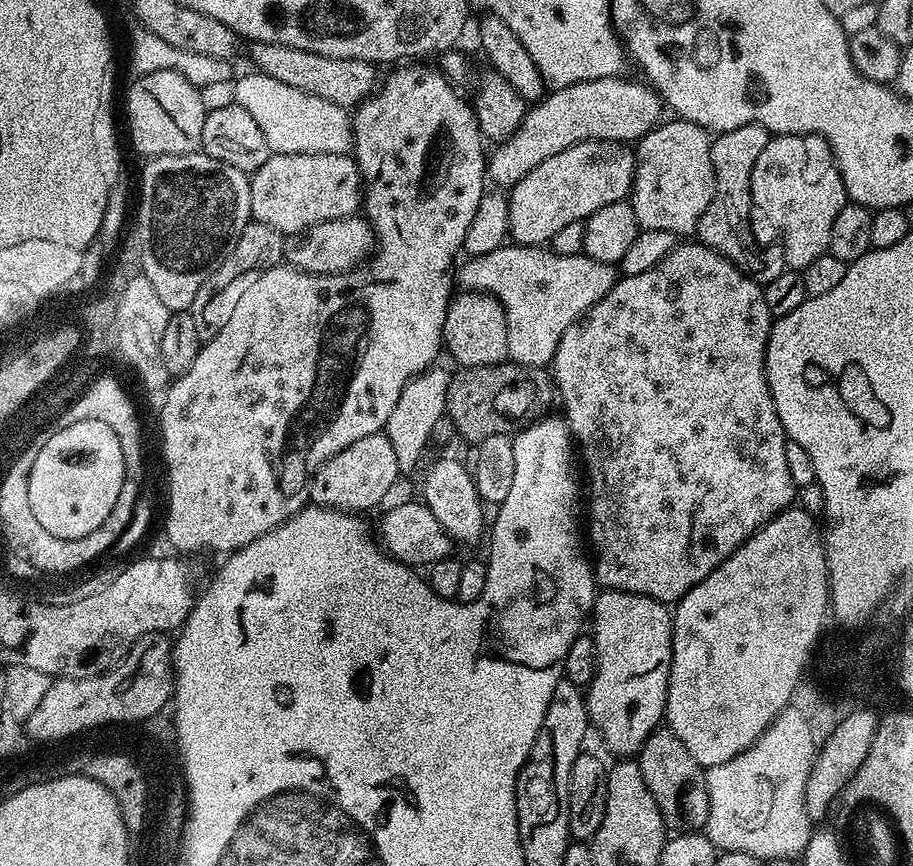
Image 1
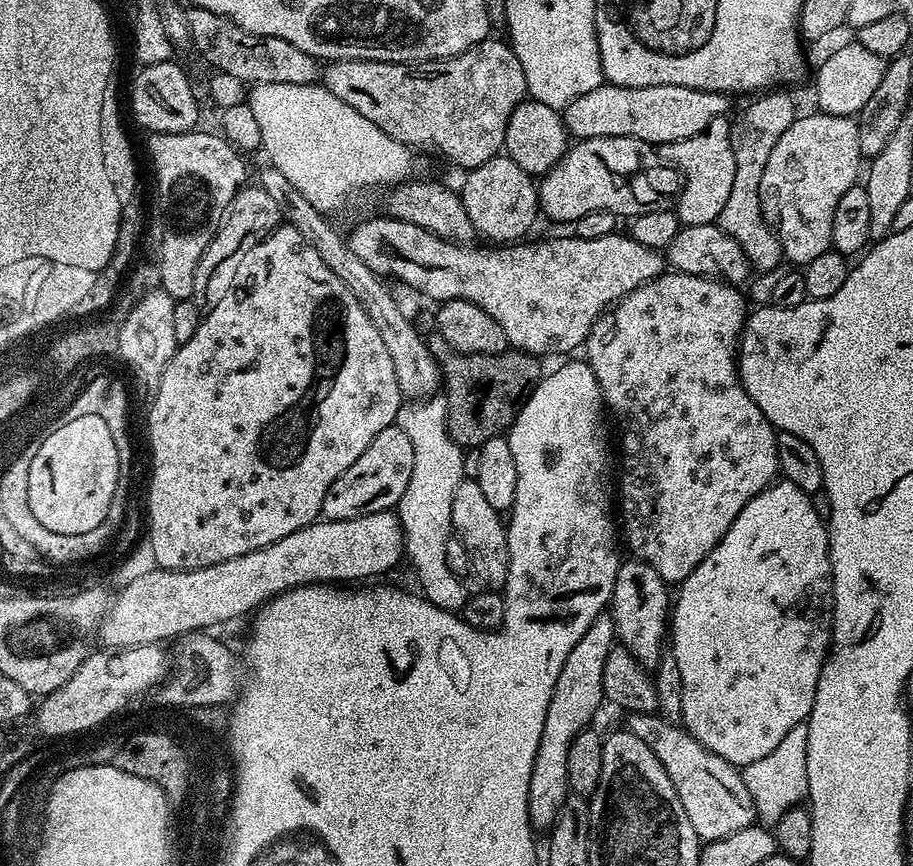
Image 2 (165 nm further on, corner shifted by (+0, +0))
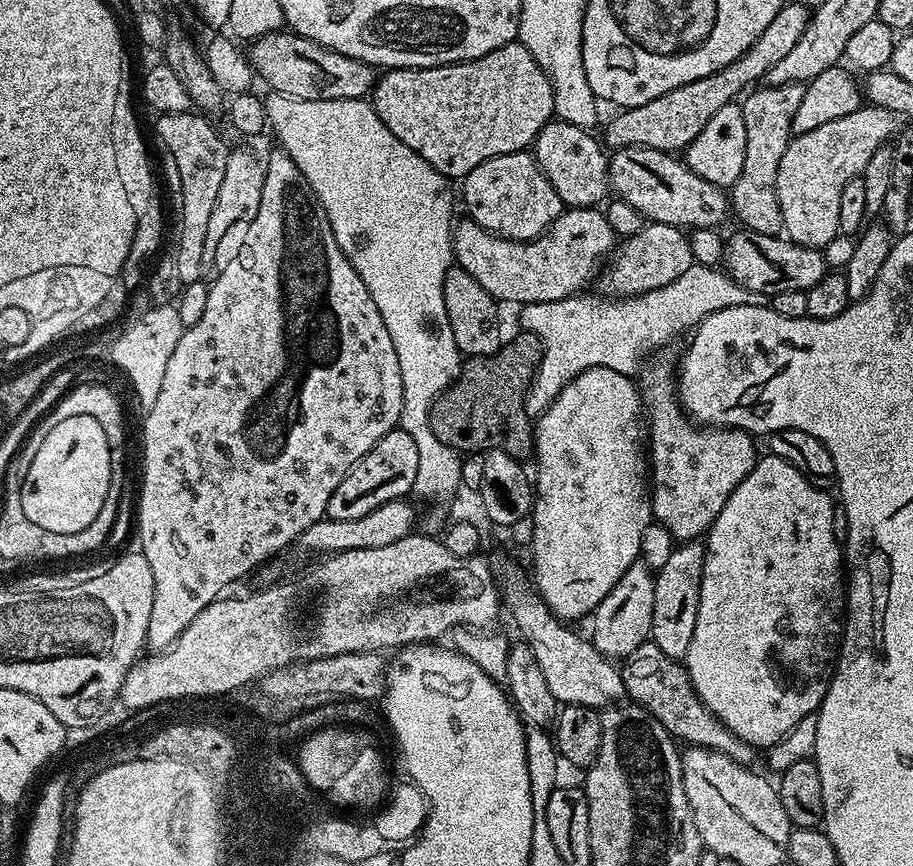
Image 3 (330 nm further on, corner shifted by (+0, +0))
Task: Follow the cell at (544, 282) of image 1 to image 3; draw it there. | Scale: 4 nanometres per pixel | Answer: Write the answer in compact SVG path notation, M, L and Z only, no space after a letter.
M645 223L644 229L638 234L623 237L607 261L607 295L623 298L658 290L658 286L666 286L666 282L674 282L674 278L679 278L685 270L690 270L692 263L692 247L688 236L681 229L675 224Z

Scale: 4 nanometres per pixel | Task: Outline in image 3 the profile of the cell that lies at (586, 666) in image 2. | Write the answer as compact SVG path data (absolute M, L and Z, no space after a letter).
M637 562L630 566L630 570L626 570L626 574L622 574L622 578L618 578L614 590L610 590L606 598L602 598L602 602L590 616L590 639L601 654L609 658L629 656L651 637L655 581L653 569L643 562Z

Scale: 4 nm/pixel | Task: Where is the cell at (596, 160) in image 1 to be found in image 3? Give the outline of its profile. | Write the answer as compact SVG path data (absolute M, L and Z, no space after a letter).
M617 148L611 153L608 161L608 183L611 191L615 193L617 197L626 202L630 202L630 206L634 206L645 218L649 221L658 224L675 224L677 228L681 230L691 230L694 228L716 228L720 226L720 223L724 220L724 215L729 215L730 212L730 200L726 195L725 189L714 186L710 182L706 182L706 178L702 178L698 174L694 174L694 170L690 170L688 165L684 163L683 159L677 158L675 155L667 152L659 152L653 148Z

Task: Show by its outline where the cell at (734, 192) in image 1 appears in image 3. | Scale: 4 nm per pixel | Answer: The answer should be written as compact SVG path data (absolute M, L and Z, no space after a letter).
M773 84L757 87L743 97L746 159L742 162L742 174L738 174L738 182L734 182L730 189L730 208L749 232L767 236L780 236L784 232L784 219L776 193L778 162L782 162L782 154L786 154L786 146L792 140L794 114L802 102L803 93L803 84Z

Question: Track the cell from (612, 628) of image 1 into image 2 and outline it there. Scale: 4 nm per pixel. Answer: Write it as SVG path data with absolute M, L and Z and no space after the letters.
M635 558L625 559L614 582L610 615L616 624L617 641L634 654L639 664L655 666L660 663L666 648L666 633L670 628L670 588L658 570Z

